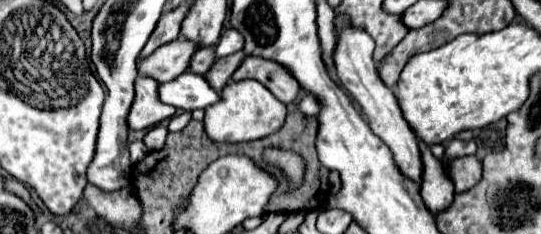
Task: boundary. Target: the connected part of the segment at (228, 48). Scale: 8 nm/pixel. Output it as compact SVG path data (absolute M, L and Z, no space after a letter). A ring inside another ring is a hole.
M231 27L231 29L227 29L227 31L221 35L221 39L219 39L217 47L215 47L215 53L217 53L217 57L227 57L227 55L231 55L231 53L241 51L243 45L245 45L243 35L241 35L237 29Z

